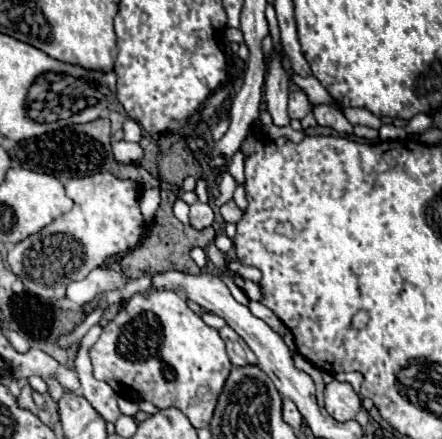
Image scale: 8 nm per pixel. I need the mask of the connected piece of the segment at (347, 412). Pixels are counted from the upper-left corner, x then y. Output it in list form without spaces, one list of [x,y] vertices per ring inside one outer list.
[[[332,381],[326,385],[324,391],[324,409],[340,423],[350,421],[356,417],[356,413],[360,411],[360,397],[354,393],[350,383],[340,383],[340,381]]]

